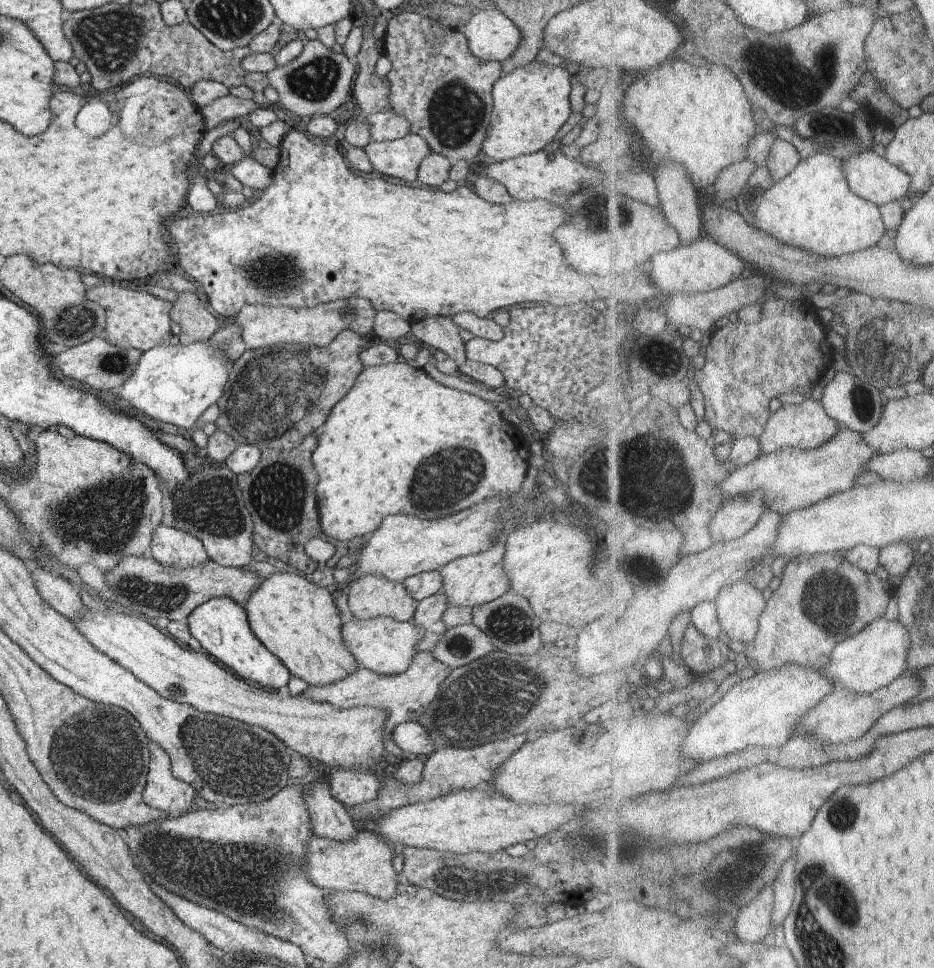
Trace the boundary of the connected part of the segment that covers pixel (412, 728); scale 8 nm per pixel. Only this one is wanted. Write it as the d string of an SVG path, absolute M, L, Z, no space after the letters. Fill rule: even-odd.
M418 721L399 724L393 730L392 738L403 750L404 758L415 756L427 759L437 750L426 728L423 728Z

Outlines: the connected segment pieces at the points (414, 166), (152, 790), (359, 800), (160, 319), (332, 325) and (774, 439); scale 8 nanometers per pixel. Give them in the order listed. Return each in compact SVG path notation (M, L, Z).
M414 133L393 141L372 141L365 151L374 172L406 182L418 178L422 160L432 152L426 140Z
M150 738L148 748L150 760L142 793L144 802L171 816L186 812L196 798L196 790L172 774L168 754Z
M338 769L329 784L332 796L344 806L360 806L372 802L380 792L379 773Z
M104 281L93 288L88 288L86 298L94 301L95 306L106 310L106 330L104 336L114 346L127 349L135 348L142 352L158 345L178 345L179 336L172 334L170 313L173 303L156 297L144 289L124 288L117 282Z
M351 298L318 304L314 308L288 308L284 305L246 304L231 319L240 326L241 337L248 350L258 350L278 346L278 344L310 344L314 347L325 347L343 330L350 329L366 336L374 328L374 318L378 311L366 298Z
M808 397L800 404L786 403L773 415L766 434L761 436L764 453L775 453L790 447L820 448L828 444L843 428L839 420L830 416L823 399Z

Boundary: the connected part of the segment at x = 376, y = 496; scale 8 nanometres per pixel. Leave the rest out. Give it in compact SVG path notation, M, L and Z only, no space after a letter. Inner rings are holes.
M402 359L382 366L365 367L358 375L354 388L330 410L328 418L319 430L312 452L312 462L319 478L316 484L316 496L318 496L318 514L320 514L322 532L326 537L344 543L356 538L365 539L378 530L386 516L406 514L406 516L418 516L420 520L434 520L434 518L444 518L454 512L466 510L486 498L506 499L508 496L513 496L519 492L520 485L525 481L531 456L528 440L517 426L502 416L494 403L469 392L444 386L424 370L418 370Z

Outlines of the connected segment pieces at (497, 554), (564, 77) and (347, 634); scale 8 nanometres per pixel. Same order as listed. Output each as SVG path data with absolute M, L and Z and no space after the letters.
M500 539L490 550L478 554L463 556L456 560L451 560L448 564L439 568L442 576L442 592L448 598L448 607L477 607L497 598L512 590L510 578L506 574L504 566L504 552L506 546L504 539Z
M536 60L514 68L512 72L503 74L492 87L492 112L490 124L486 131L484 142L481 150L492 160L505 161L518 158L522 155L538 152L544 149L550 143L554 143L556 134L567 122L572 107L570 98L574 96L574 91L570 82L571 69L562 65L554 66Z
M380 616L370 620L353 619L342 627L342 638L346 648L356 660L358 669L364 668L382 674L394 676L410 668L414 655L418 653L417 644L424 638L424 628L414 620L400 621L390 616Z

